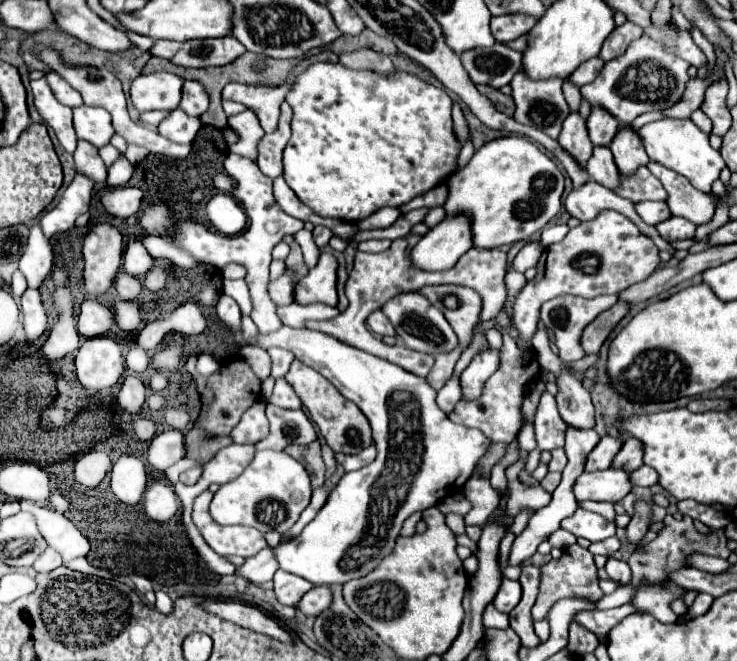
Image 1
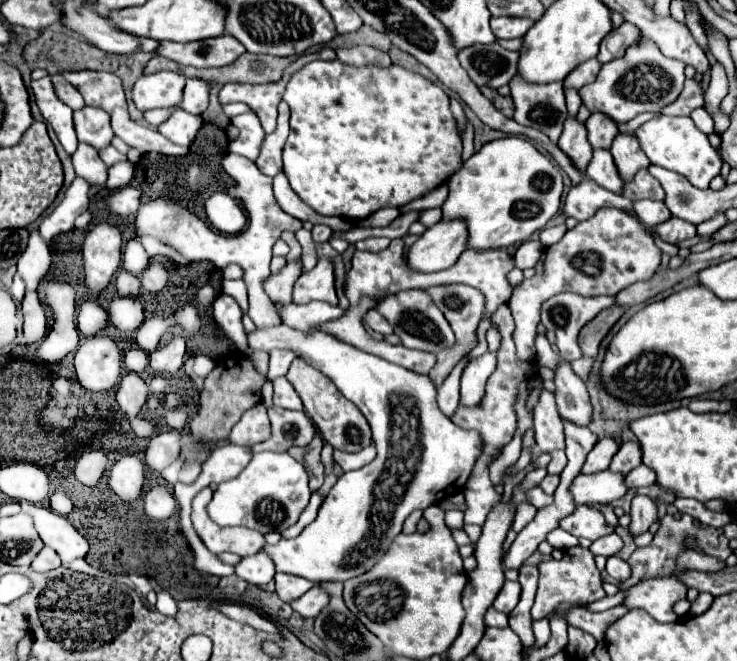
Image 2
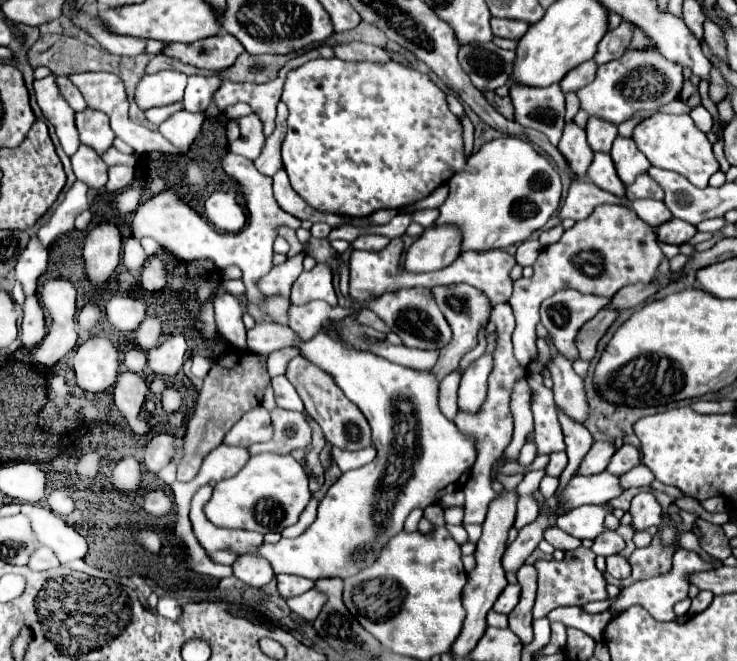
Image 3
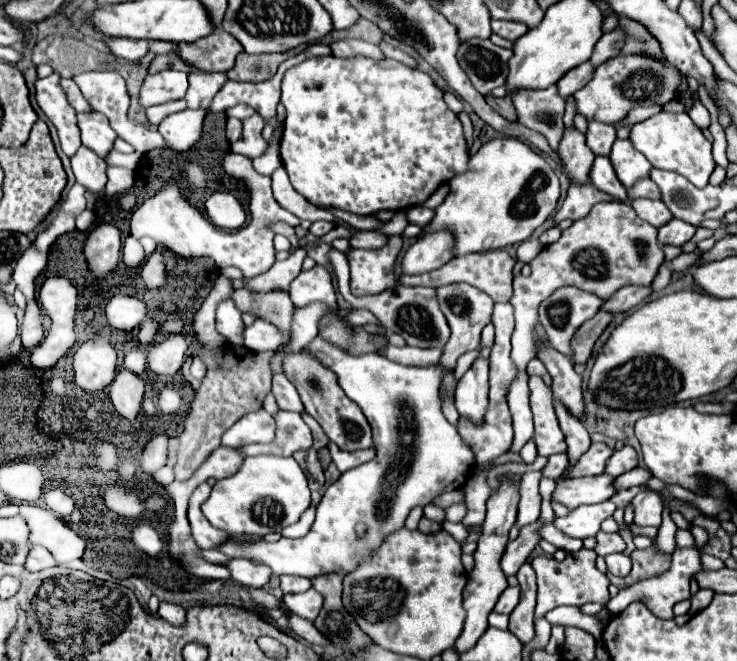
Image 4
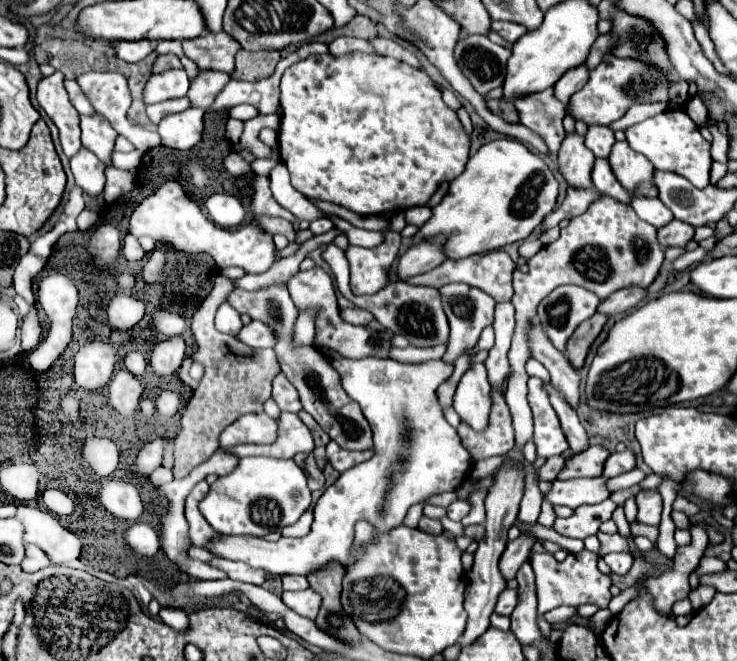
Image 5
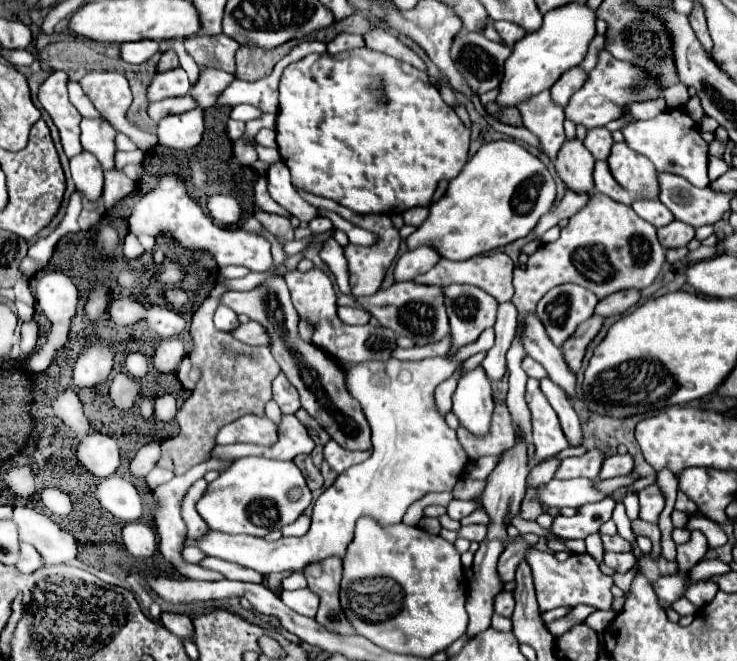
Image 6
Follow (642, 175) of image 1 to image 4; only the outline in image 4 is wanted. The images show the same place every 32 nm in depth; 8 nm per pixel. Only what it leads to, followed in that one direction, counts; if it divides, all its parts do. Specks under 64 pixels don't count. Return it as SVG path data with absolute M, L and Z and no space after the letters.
M646 178L646 180L638 180L638 184L634 184L628 190L628 196L630 196L630 200L634 200L634 198L660 198L660 190L650 178Z

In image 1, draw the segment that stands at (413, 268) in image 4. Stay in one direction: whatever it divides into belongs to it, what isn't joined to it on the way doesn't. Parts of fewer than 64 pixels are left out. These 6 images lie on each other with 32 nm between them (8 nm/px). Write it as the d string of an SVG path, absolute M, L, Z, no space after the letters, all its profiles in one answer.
M454 216L430 228L410 250L410 258L416 268L436 272L452 268L470 248L472 236L468 216Z

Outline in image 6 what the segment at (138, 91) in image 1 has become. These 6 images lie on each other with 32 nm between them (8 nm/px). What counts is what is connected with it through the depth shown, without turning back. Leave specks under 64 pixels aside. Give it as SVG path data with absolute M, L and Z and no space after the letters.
M182 66L168 70L168 72L160 72L158 76L154 76L150 88L148 88L148 100L156 102L156 100L164 100L170 96L184 96L190 90L190 82L188 82L188 74L184 72Z

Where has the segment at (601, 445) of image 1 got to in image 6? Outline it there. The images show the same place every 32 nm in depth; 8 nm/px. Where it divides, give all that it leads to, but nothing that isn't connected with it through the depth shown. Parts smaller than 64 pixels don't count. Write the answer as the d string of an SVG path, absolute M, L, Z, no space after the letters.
M590 450L586 452L584 456L572 456L572 458L564 458L560 462L560 468L556 470L556 478L598 478L598 472L600 472L600 466L602 466L602 460L604 460L604 454L598 452L598 450Z

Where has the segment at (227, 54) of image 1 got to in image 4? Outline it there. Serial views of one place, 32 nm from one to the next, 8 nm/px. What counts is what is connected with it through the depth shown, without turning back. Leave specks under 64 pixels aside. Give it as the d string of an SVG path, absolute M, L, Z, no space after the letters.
M216 30L196 42L180 44L180 58L192 62L198 70L228 72L234 68L234 58L242 52L242 44L224 30Z

